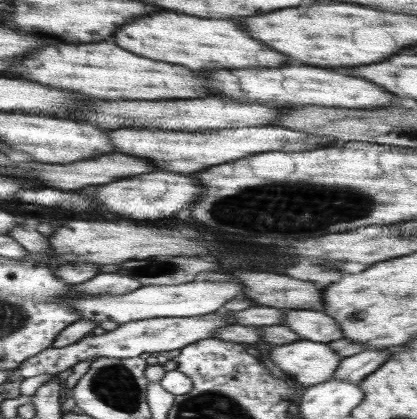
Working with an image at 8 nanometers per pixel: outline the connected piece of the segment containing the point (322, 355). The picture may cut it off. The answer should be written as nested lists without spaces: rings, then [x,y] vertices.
[[[296,341],[272,347],[264,356],[270,357],[289,377],[294,377],[292,380],[298,381],[302,389],[330,380],[342,361],[342,356],[318,341]]]

